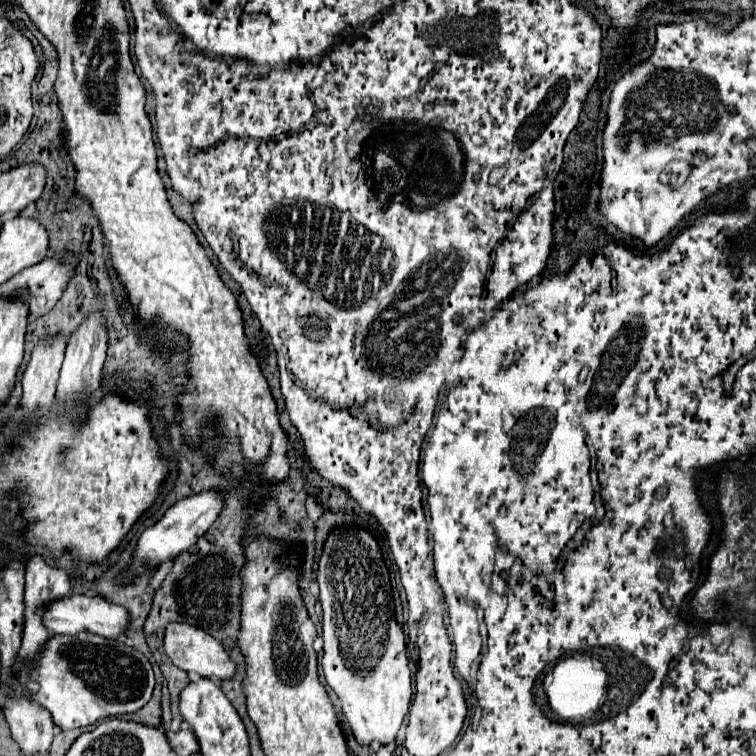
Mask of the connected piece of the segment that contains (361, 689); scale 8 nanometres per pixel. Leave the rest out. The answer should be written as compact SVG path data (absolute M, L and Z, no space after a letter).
M357 526L335 528L327 538L323 554L319 558L317 582L321 590L323 606L323 674L341 702L341 712L351 726L355 740L369 748L373 742L389 746L397 740L397 732L411 706L411 672L407 666L405 636L395 620L393 592L389 584L389 572L383 562L381 550L375 538Z

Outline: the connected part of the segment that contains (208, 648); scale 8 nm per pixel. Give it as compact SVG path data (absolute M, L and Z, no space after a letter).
M183 622L167 624L163 642L165 642L165 652L171 658L171 662L185 672L195 672L199 676L217 678L217 680L225 680L225 678L231 678L235 674L235 664L227 656L221 642L215 640L209 632L205 632L203 628L199 628L195 624L183 624Z

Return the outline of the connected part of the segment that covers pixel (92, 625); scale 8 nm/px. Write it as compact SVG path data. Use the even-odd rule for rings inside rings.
M67 594L63 598L57 598L57 600L43 604L43 624L53 634L77 634L81 630L89 630L89 632L95 632L99 636L117 638L119 634L123 634L127 622L129 622L127 610L123 606L107 602L101 596Z

